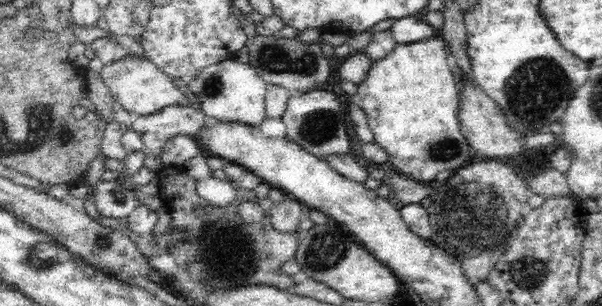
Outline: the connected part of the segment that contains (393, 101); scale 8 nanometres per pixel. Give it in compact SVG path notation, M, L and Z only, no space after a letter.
M439 33L420 42L396 44L387 58L370 66L367 78L358 84L357 92L350 96L351 101L366 112L375 143L386 151L386 167L417 182L427 184L442 170L454 171L473 158L474 151L461 133L458 117L460 84L454 80L452 65L445 40Z

